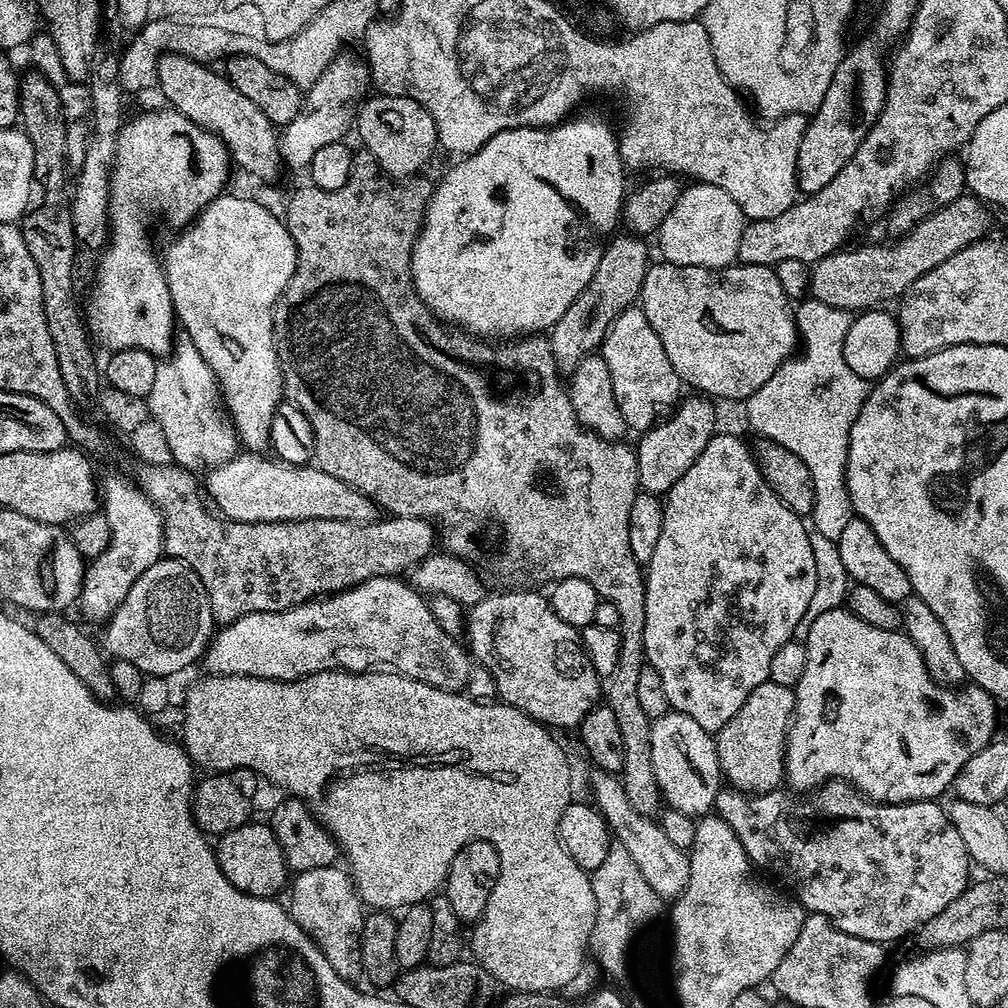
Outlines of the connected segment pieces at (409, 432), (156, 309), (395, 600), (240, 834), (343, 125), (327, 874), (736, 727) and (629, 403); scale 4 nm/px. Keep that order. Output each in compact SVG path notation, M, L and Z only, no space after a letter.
M360 150L360 151L357 151L357 152L356 152L356 153L355 153L355 155L353 155L353 158L352 158L352 176L351 176L351 177L350 177L350 178L349 178L349 180L348 180L348 181L347 181L347 182L346 182L346 186L342 186L342 190L330 190L330 191L329 191L329 192L327 192L327 191L326 191L326 190L322 190L322 189L321 189L321 188L317 188L317 187L315 187L315 186L307 186L307 187L308 187L308 188L300 188L300 189L298 189L298 190L297 190L297 192L296 192L296 193L294 193L294 194L293 194L293 196L292 196L292 197L290 197L290 198L289 198L289 200L288 200L288 216L287 216L287 215L286 215L286 223L287 223L287 225L288 225L288 233L290 233L290 234L291 234L291 235L292 235L292 237L293 237L293 238L294 238L294 246L295 246L295 247L296 247L296 269L295 269L295 270L294 270L294 274L293 274L293 275L292 275L292 277L291 277L291 278L290 278L290 282L289 282L289 283L288 283L288 288L287 288L287 290L285 290L285 291L284 291L284 292L283 292L283 293L282 293L282 295L281 295L281 296L280 296L280 300L279 300L279 302L277 302L277 304L276 304L276 307L275 307L275 308L273 308L273 309L272 309L272 329L273 329L273 330L274 330L274 342L275 342L275 343L276 343L276 353L277 353L277 354L278 354L278 362L279 362L279 363L280 363L280 373L281 373L281 374L282 374L282 378L283 378L283 379L284 379L284 396L285 396L285 397L287 397L287 399L288 399L288 400L289 400L289 401L291 401L291 403L293 403L293 404L295 404L295 406L296 406L296 408L297 408L297 409L298 409L298 410L302 410L302 414L306 414L306 418L307 418L307 419L308 419L308 421L309 421L309 422L310 422L310 430L311 430L311 431L312 431L312 433L313 433L313 434L314 434L314 450L313 450L313 451L312 451L312 454L313 454L313 457L314 457L314 464L315 464L315 467L318 467L318 468L321 468L321 470L323 470L323 471L324 471L324 472L325 472L325 473L326 473L326 474L330 474L330 475L331 475L331 476L333 476L333 477L334 477L334 478L338 478L338 479L339 479L339 480L341 480L341 481L342 481L342 482L346 482L346 483L347 483L347 484L348 484L348 485L349 485L349 486L350 486L350 487L351 487L351 488L356 488L356 489L358 489L358 491L359 491L359 492L361 492L361 493L362 493L362 494L366 494L366 495L367 495L367 496L369 496L369 497L370 497L370 498L371 498L371 500L373 500L373 502L375 502L375 503L376 503L376 506L377 506L377 509L380 509L380 510L383 510L383 511L384 511L384 508L385 508L385 510L386 510L386 511L385 511L385 513L388 513L388 514L391 514L391 515L393 515L393 516L417 516L417 517L418 517L418 518L422 518L422 519L423 519L423 520L428 520L428 519L429 519L429 518L433 518L433 517L432 517L432 516L437 516L437 518L438 518L438 519L440 519L440 524L439 524L439 523L438 523L438 540L439 540L439 543L440 543L440 544L441 544L441 545L443 545L443 547L444 547L444 548L445 548L445 549L447 549L447 551L449 551L449 552L451 552L451 553L452 553L452 555L453 555L453 556L458 556L458 557L461 557L461 558L467 558L467 559L468 559L468 560L469 560L469 561L471 561L471 563L472 563L472 564L473 564L473 565L475 565L475 564L474 564L474 563L476 563L476 564L481 564L481 566L482 566L482 567L484 567L484 568L485 568L485 570L486 570L486 571L488 571L488 572L492 572L492 571L496 571L496 572L501 572L501 574L502 574L502 575L504 575L504 580L505 580L505 582L506 582L506 583L508 583L508 584L505 584L505 585L507 585L507 587L508 587L508 588L509 588L509 589L512 589L512 590L516 590L516 589L520 589L520 590L524 590L524 589L527 589L527 588L528 588L528 587L529 587L529 586L540 586L540 585L536 585L536 584L544 584L544 583L546 583L546 584L545 584L545 585L547 585L547 584L548 584L548 583L549 583L549 582L555 582L555 581L558 581L558 580L561 580L561 579L562 579L562 578L586 578L586 582L590 582L590 586L594 586L594 590L595 590L595 591L596 591L596 593L598 593L598 594L599 594L599 596L600 596L600 599L601 599L601 600L605 600L605 601L606 601L606 602L614 602L614 606L615 606L615 607L616 607L616 609L617 609L617 610L618 610L618 618L619 618L619 619L620 619L620 627L619 627L619 629L618 629L618 631L619 631L619 633L620 633L620 653L619 653L619 654L618 654L618 666L614 666L614 670L613 670L613 671L612 671L612 673L610 673L610 674L609 674L609 676L608 676L608 677L607 677L607 678L606 678L606 687L605 687L605 688L604 688L604 689L603 689L603 692L602 692L602 696L603 696L603 699L604 699L604 700L605 700L605 701L606 701L606 706L607 706L607 708L609 708L609 709L610 709L610 710L614 710L614 718L615 718L615 720L617 720L617 722L618 722L618 731L619 731L619 732L621 732L621 733L622 733L622 746L623 746L623 747L624 747L624 753L623 753L623 754L622 754L622 770L621 770L621 771L620 771L620 772L619 772L619 774L618 774L618 775L619 775L619 777L620 777L620 781L621 781L621 782L622 782L622 790L626 790L626 798L630 798L630 806L634 806L634 810L638 810L638 814L642 814L642 815L643 815L643 816L650 816L650 817L655 817L655 816L656 816L656 815L657 815L657 813L659 813L659 812L660 812L660 811L661 811L661 808L662 808L662 797L661 797L661 794L660 794L660 787L659 787L659 786L658 786L658 778L657 778L657 777L656 777L656 775L655 775L655 774L654 774L654 750L653 750L653 749L652 749L652 747L651 747L651 746L650 746L650 734L651 734L651 733L652 733L652 721L653 721L653 720L651 720L651 719L650 719L650 717L649 717L649 716L647 716L647 715L646 715L646 714L645 714L645 712L643 712L643 710L642 710L642 705L640 705L640 703L638 703L638 673L639 673L639 672L641 672L641 671L642 671L642 666L643 666L643 665L644 665L644 664L645 664L645 662L646 662L646 661L645 661L645 659L644 659L644 631L645 631L645 630L646 630L646 590L645 590L645 589L644 589L644 582L645 582L645 579L646 579L646 576L645 576L645 573L644 573L644 572L643 572L643 571L642 571L642 566L641 566L641 565L640 565L640 563L639 563L639 562L637 562L637 560L636 560L636 559L635 559L635 558L634 558L634 554L633 554L633 553L632 553L632 551L631 551L631 550L630 550L630 506L634 506L634 498L635 498L635 497L636 497L636 495L638 495L638 493L639 493L639 492L640 492L640 491L641 491L641 487L640 487L640 479L639 479L639 478L638 478L638 462L637 462L637 461L636 461L636 453L635 453L635 451L633 451L633 449L632 449L632 448L631 448L631 447L629 447L629 448L627 448L627 446L626 446L626 445L624 445L624 442L617 442L617 441L614 441L614 440L603 440L603 438L601 438L601 436L596 436L596 435L594 435L594 434L593 434L593 432L592 432L592 431L591 431L591 430L589 430L589 428L583 428L583 426L582 426L582 425L580 425L580 423L579 423L579 422L578 422L578 418L577 418L577 417L576 417L576 415L575 415L575 414L574 414L574 410L573 410L573 409L572 409L572 400L571 400L571 399L570 399L570 398L569 398L569 397L568 397L568 390L567 390L567 387L566 387L566 384L565 384L565 381L564 381L564 380L563 380L563 379L562 379L562 380L561 380L561 381L560 381L560 376L562 376L562 372L561 372L561 369L559 369L559 368L557 368L557 366L556 366L556 359L555 359L555 358L554 358L554 354L553 354L553 353L552 353L552 342L551 342L551 339L549 339L549 337L548 337L548 336L547 336L547 335L544 335L544 334L529 334L529 335L527 335L527 336L525 336L525 337L523 337L523 338L520 338L520 339L517 339L517 340L516 340L516 341L515 341L515 343L513 343L513 344L516 344L516 345L514 345L514 346L513 346L513 348L508 348L508 349L504 349L504 348L500 348L500 349L498 349L498 350L497 350L497 352L495 352L495 350L494 350L494 349L492 349L492 348L487 348L487 346L486 346L486 345L484 345L484 344L487 344L487 343L484 343L484 342L472 342L472 343L476 343L476 344L468 344L468 345L466 345L466 346L465 346L465 348L464 348L464 356L465 356L465 358L466 358L466 359L468 359L468 360L469 360L469 362L470 362L470 363L472 363L472 364L492 364L492 363L496 363L496 364L497 364L497 366L498 366L498 367L500 367L500 368L508 368L508 367L510 367L510 366L511 366L511 364L513 364L513 366L514 366L514 367L516 367L516 368L517 368L517 370L518 370L518 371L520 371L520 385L518 385L518 386L517 386L517 388L516 388L516 389L514 389L514 390L513 390L513 392L512 392L512 393L510 393L510 394L509 394L509 396L495 396L495 394L494 394L494 393L492 393L492 388L491 388L491 386L490 386L490 385L488 385L488 376L487 376L487 374L486 374L486 373L484 373L484 372L483 372L483 370L482 370L482 369L480 369L480 368L475 368L475 366L474 366L474 365L472 365L472 364L467 364L467 362L466 362L466 361L464 361L464 360L459 360L459 358L458 358L458 357L456 357L456 356L455 356L455 354L454 354L454 353L452 353L452 352L448 352L448 351L450 351L450 350L451 350L451 348L452 348L452 344L451 344L451 342L450 342L450 341L448 341L448 340L444 340L444 328L445 328L445 325L444 325L444 324L443 324L443 323L441 323L441 321L439 321L439 320L437 320L437 319L436 319L436 317L435 317L435 316L433 316L433 315L432 315L432 312L431 312L431 311L430 311L430 310L429 310L429 309L428 309L428 308L427 308L427 307L426 307L426 306L425 306L425 304L424 304L424 303L423 303L423 302L422 302L422 298L421 298L421 297L420 297L420 295L419 295L419 294L417 294L417 293L416 293L416 287L415 287L415 286L414 286L414 282L413 282L413 281L412 281L412 248L413 248L413 246L415 246L415 244L416 244L416 238L417 238L417 236L419 236L419 235L420 235L420 227L422 227L422 225L423 225L423 224L424 224L424 212L425 212L425 210L426 210L426 209L428 209L428 203L429 203L429 202L430 202L430 201L431 201L431 200L432 200L432 194L433 194L433 191L434 191L434 184L433 184L433 181L431 181L431 182L430 182L430 181L428 181L428 180L420 180L420 179L424 179L424 178L409 178L409 179L407 179L407 180L405 180L405 181L403 181L403 182L397 182L397 181L396 181L396 180L395 180L395 179L392 179L392 178L389 178L389 177L387 177L387 176L385 176L385 175L383 175L383 174L382 174L382 173L381 173L381 170L380 170L380 163L379 163L379 162L378 162L378 161L376 161L376 159L375 159L375 158L374 158L374 154L370 154L370 153L369 153L369 152L365 152L365 151L363 151L363 150Z
M163 106L157 112L144 112L141 116L136 116L132 121L125 123L120 129L118 138L116 139L116 159L112 161L112 174L108 182L108 215L110 217L110 237L112 241L108 244L108 249L100 256L100 265L96 268L96 281L92 284L92 293L88 296L88 308L86 304L86 327L90 333L91 339L97 345L100 344L107 350L117 352L118 350L126 350L127 348L137 348L138 350L146 350L150 355L157 358L164 358L171 353L174 343L174 337L178 332L178 321L176 311L172 305L170 298L170 286L164 277L164 266L158 252L152 249L152 240L148 237L148 224L144 221L144 211L147 210L148 204L153 204L156 208L161 208L174 223L184 226L193 218L200 215L200 211L207 206L211 200L216 199L225 191L224 183L228 180L228 168L230 169L230 157L228 155L228 147L223 144L213 132L209 132L206 128L200 128L194 122L190 122L190 118L186 118L181 112L176 111L171 106Z
M375 576L344 592L307 600L284 612L255 612L238 618L232 624L223 625L213 635L202 657L202 664L212 674L257 676L267 680L301 680L303 676L315 672L333 670L366 672L384 665L435 688L460 692L468 680L470 656L465 645L438 624L431 603L409 583L404 581L403 584L402 581L403 579L394 576Z
M249 822L221 835L215 841L216 861L226 878L238 890L251 896L275 897L287 885L288 867L278 840L267 823Z
M344 50L332 59L330 66L326 66L324 73L307 89L300 112L290 123L283 125L280 154L287 167L289 164L292 168L307 169L308 163L318 150L322 150L322 146L339 144L345 139L344 135L350 132L354 124L354 112L348 106L370 86L367 63L357 56L351 56L348 50Z
M340 866L315 868L299 873L295 877L296 881L293 879L290 884L290 890L292 888L290 911L294 922L298 922L304 933L319 946L326 962L334 966L338 975L346 981L356 982L361 979L364 970L360 943L366 908L351 875L341 868Z
M769 679L762 686L755 688L750 694L750 698L746 698L746 702L742 702L742 710L738 710L738 714L734 714L734 718L730 718L730 722L726 722L726 726L722 726L722 730L715 733L714 739L720 771L723 779L727 783L728 780L732 783L729 785L735 791L745 794L759 794L775 792L781 787L786 776L784 771L784 745L788 742L788 726L794 719L795 710L795 691L786 686L778 686Z
M627 308L608 328L602 345L602 355L610 370L610 382L614 382L614 398L625 425L636 434L643 434L661 418L667 417L681 399L682 381L670 366L662 338L650 326L644 309Z

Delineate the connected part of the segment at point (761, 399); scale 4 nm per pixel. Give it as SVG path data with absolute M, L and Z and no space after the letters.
M804 298L795 305L794 315L802 351L778 366L770 382L748 397L743 408L749 426L764 436L760 438L780 444L806 462L806 470L810 470L810 478L814 478L816 499L810 517L811 527L814 532L816 527L817 537L820 535L824 540L835 542L842 538L846 522L854 519L844 481L848 435L866 402L870 384L846 366L844 339L852 325L853 313L826 306L826 302Z

